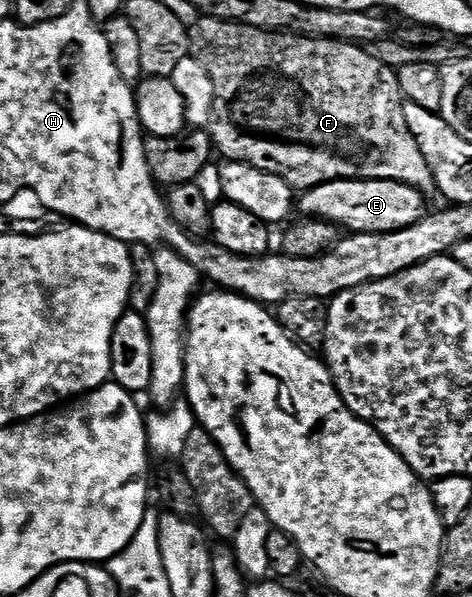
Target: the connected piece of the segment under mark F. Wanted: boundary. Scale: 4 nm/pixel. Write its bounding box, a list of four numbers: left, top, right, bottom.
[188,16,436,192]

